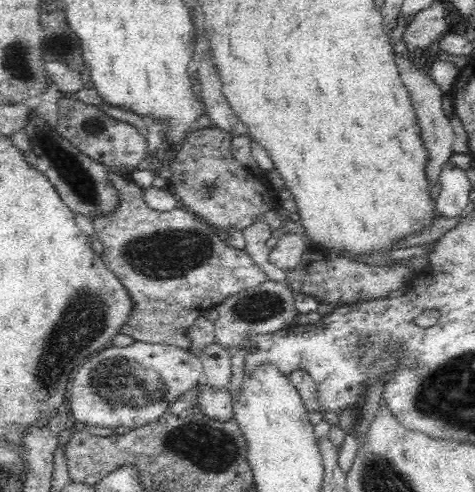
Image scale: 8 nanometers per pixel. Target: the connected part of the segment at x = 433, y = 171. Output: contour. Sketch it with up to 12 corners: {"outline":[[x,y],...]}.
{"outline":[[395,53],[400,80],[419,119],[431,188],[453,154],[443,92],[408,57]]}

